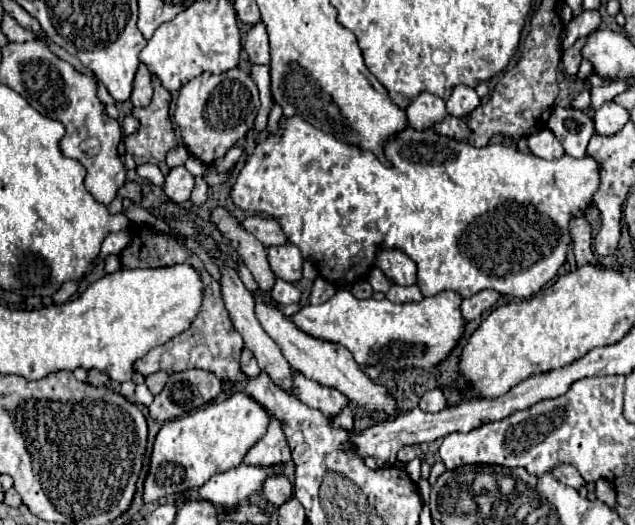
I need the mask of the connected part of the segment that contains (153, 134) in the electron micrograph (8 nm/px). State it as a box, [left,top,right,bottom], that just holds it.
[124,76,178,174]

